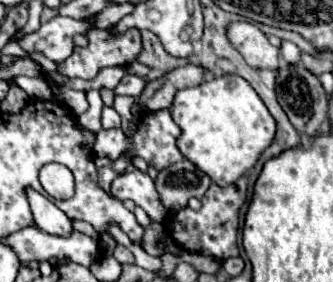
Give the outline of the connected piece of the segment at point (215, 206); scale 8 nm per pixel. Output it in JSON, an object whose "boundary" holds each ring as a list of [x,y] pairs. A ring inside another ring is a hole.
{"boundary":[[[240,177],[234,185],[220,187],[216,183],[210,185],[206,195],[202,197],[202,209],[192,211],[190,207],[184,207],[176,213],[172,213],[172,223],[178,229],[178,235],[174,235],[174,241],[180,247],[186,247],[186,251],[200,253],[214,257],[218,261],[238,257],[238,245],[236,245],[236,233],[238,233],[238,211],[246,203],[248,193],[248,179]]]}

